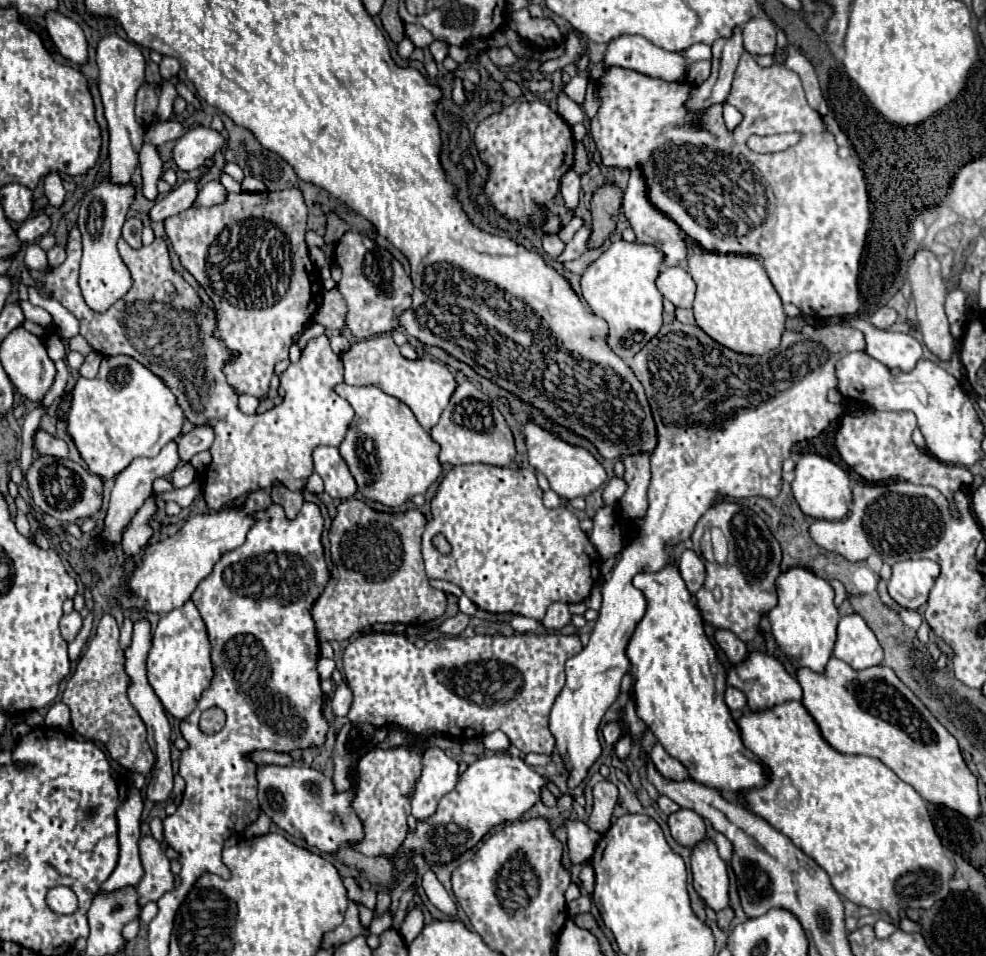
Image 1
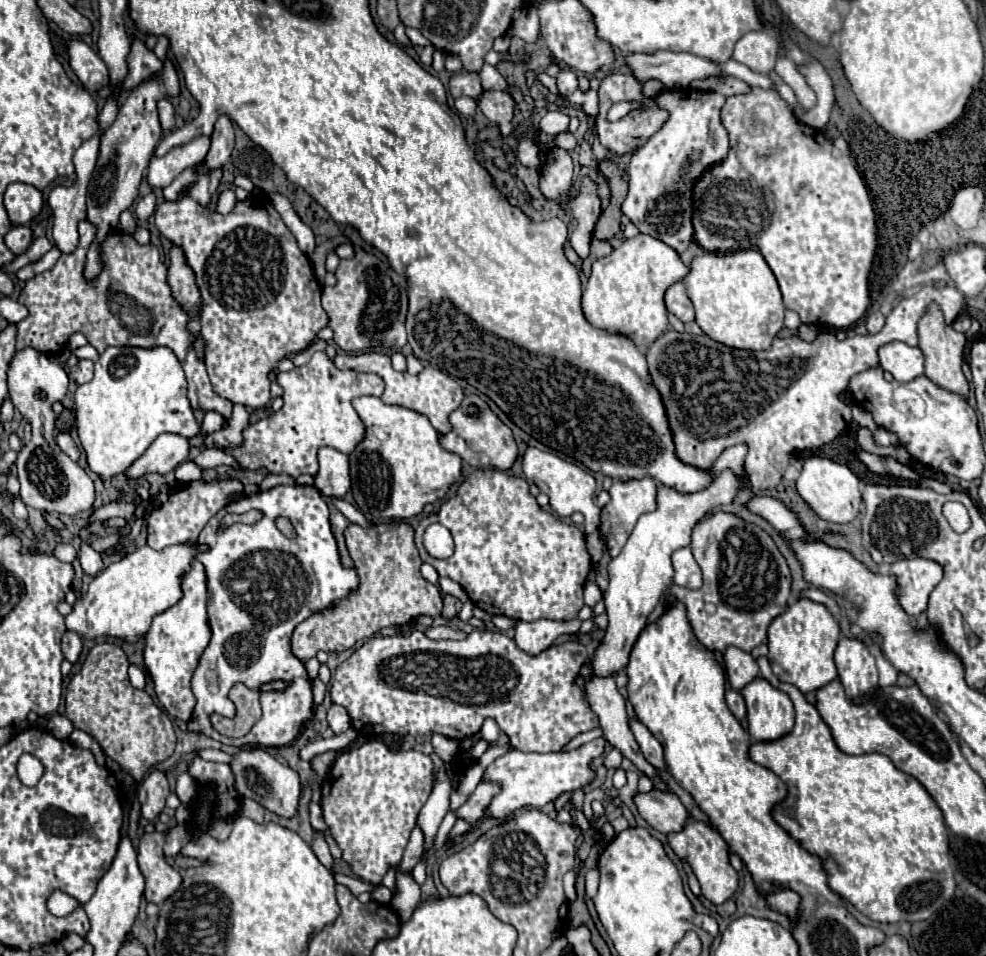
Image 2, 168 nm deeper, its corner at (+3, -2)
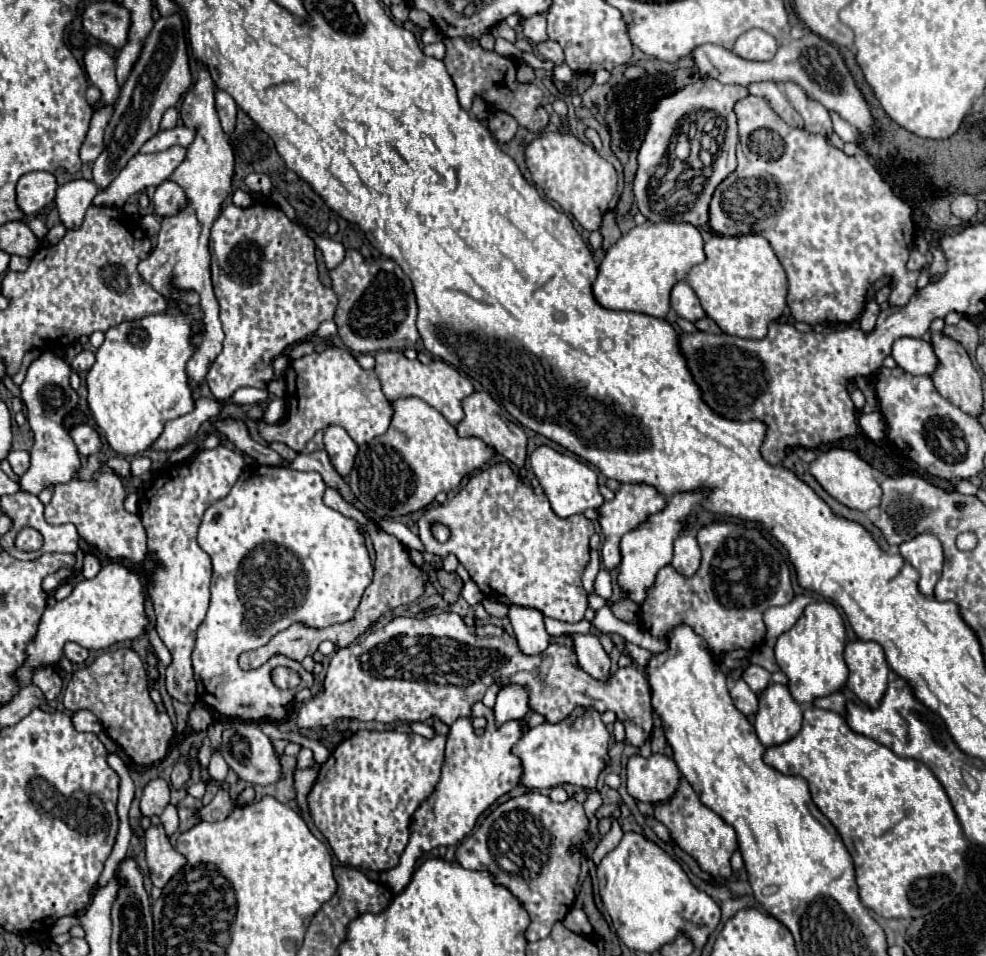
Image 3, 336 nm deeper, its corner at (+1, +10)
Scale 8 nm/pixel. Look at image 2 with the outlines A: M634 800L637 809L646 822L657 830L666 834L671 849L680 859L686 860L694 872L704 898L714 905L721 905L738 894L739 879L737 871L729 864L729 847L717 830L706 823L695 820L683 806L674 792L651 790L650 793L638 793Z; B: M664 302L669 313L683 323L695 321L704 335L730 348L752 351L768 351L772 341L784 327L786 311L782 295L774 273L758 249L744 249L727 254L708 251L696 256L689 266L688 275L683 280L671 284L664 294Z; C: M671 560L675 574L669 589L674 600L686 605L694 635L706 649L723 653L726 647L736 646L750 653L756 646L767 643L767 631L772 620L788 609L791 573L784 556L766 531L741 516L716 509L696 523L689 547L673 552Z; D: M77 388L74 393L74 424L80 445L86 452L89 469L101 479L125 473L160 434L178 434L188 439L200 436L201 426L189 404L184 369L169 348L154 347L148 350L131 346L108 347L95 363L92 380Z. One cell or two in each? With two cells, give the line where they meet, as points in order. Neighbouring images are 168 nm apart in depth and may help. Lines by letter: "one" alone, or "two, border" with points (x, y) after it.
A: two, border (690, 817), (686, 819), (685, 824), (680, 830), (666, 834)
B: two, border (681, 280), (691, 301), (695, 320)
C: two, border (689, 547), (701, 571), (701, 585), (698, 589), (685, 589), (677, 584), (672, 584)
D: one

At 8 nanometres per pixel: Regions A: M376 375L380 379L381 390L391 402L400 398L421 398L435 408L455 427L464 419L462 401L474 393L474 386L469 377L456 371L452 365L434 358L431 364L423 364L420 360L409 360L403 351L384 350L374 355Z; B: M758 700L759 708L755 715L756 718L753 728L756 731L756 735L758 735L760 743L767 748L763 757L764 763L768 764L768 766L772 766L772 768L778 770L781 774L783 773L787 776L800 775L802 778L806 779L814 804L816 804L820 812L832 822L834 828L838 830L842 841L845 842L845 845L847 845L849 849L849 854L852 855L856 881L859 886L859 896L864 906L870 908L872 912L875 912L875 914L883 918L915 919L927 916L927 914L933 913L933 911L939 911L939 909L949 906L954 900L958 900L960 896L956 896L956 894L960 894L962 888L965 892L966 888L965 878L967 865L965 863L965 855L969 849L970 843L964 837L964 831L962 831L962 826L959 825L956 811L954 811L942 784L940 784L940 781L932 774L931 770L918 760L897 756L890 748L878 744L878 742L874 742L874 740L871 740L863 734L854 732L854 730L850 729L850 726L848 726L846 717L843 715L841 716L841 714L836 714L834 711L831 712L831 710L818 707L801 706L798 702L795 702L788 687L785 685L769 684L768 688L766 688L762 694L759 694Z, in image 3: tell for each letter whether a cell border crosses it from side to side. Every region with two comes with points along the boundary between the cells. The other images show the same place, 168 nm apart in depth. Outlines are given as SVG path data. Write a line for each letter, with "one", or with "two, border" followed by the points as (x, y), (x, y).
A: one
B: two, border (804, 706), (800, 729), (785, 742), (771, 745), (767, 748)

